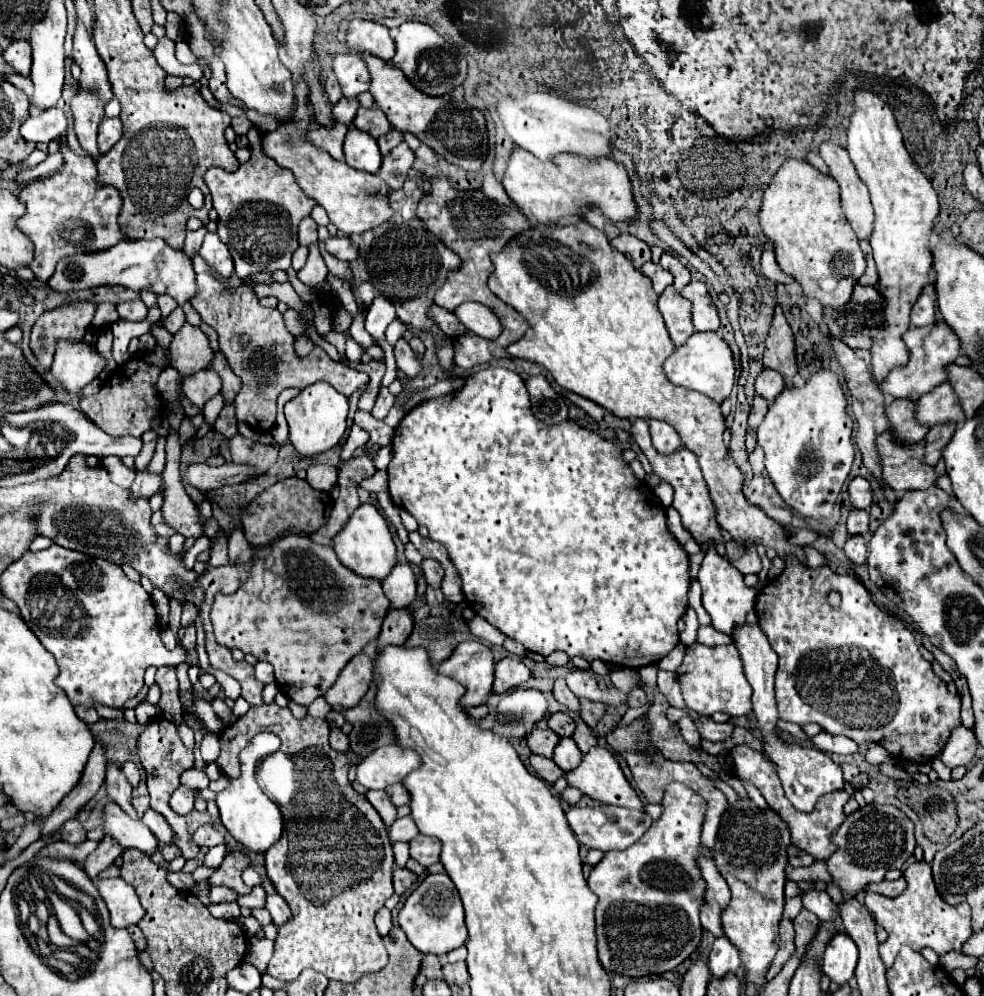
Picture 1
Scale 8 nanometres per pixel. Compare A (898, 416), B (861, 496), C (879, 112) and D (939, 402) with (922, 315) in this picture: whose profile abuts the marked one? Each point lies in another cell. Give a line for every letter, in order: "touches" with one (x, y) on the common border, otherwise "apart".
A: apart
B: apart
C: touches (911, 310)
D: apart

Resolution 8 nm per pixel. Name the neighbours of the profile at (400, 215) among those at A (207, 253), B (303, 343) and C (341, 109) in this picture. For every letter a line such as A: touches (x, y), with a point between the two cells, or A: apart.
A: apart
B: apart
C: apart

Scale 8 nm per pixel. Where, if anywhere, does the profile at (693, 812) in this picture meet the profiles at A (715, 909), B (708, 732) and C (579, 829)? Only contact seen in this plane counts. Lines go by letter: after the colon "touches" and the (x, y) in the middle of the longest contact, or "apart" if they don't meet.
A: touches (705, 885)
B: apart
C: touches (631, 844)

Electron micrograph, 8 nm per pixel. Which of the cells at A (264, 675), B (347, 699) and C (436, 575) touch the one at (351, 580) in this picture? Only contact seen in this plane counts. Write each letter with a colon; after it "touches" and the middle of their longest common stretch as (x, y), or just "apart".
A: touches (272, 667)
B: touches (341, 671)
C: apart

